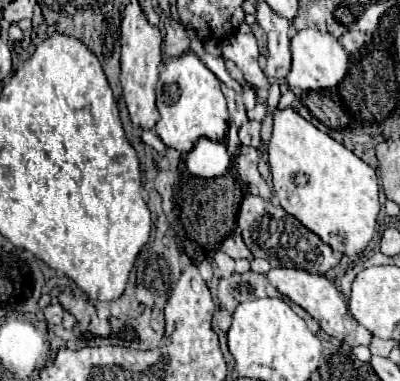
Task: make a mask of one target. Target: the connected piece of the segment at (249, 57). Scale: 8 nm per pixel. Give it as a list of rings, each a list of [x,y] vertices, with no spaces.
[[[235,34],[231,40],[223,44],[223,56],[231,58],[237,68],[243,72],[245,80],[253,86],[257,86],[257,100],[267,106],[267,92],[269,92],[269,80],[263,74],[263,70],[257,66],[259,50],[255,36],[249,34]]]

